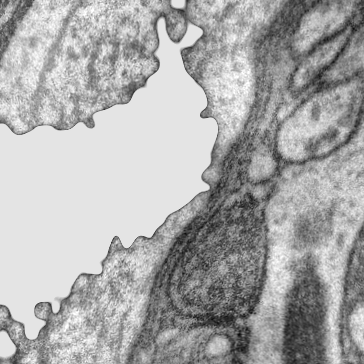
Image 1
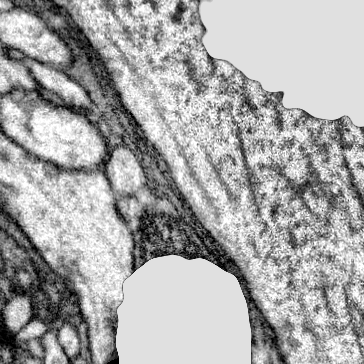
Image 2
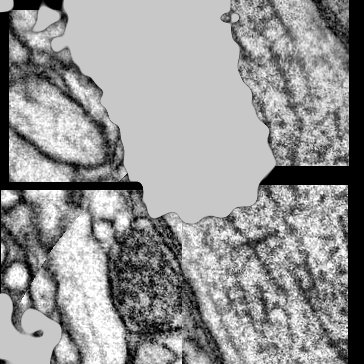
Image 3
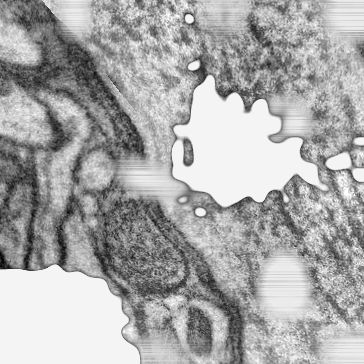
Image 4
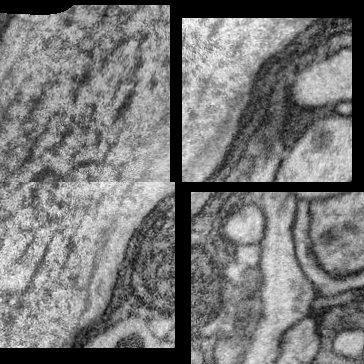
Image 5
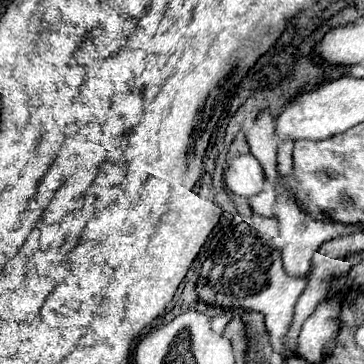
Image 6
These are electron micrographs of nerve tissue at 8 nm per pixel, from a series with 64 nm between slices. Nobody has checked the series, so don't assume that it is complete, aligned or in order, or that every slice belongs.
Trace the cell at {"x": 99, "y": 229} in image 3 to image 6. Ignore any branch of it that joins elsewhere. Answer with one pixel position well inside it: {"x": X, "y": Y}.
{"x": 262, "y": 204}

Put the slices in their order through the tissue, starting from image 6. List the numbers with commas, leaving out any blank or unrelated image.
6, 5, 4, 3, 2, 1

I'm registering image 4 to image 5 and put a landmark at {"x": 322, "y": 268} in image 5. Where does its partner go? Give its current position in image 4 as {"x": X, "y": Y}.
{"x": 15, "y": 213}

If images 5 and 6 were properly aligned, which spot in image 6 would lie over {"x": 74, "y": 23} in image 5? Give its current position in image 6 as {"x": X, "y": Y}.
{"x": 87, "y": 2}

